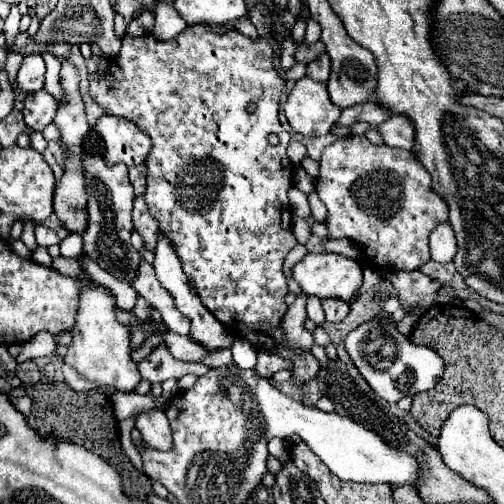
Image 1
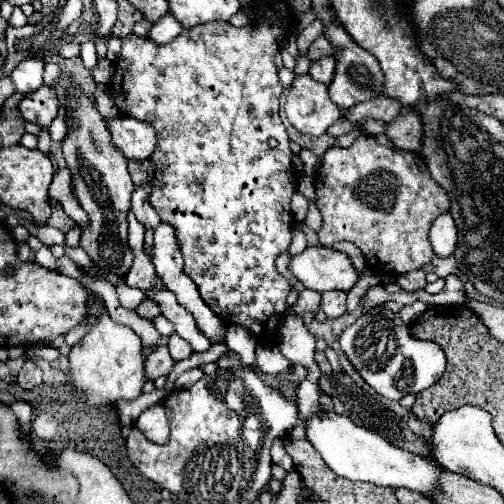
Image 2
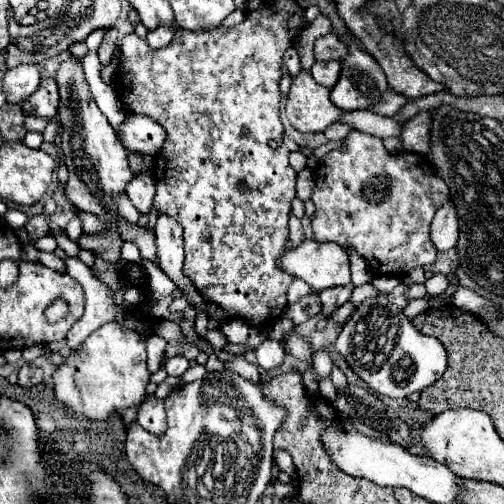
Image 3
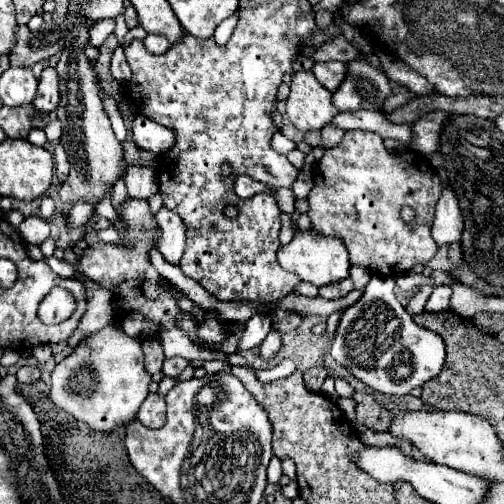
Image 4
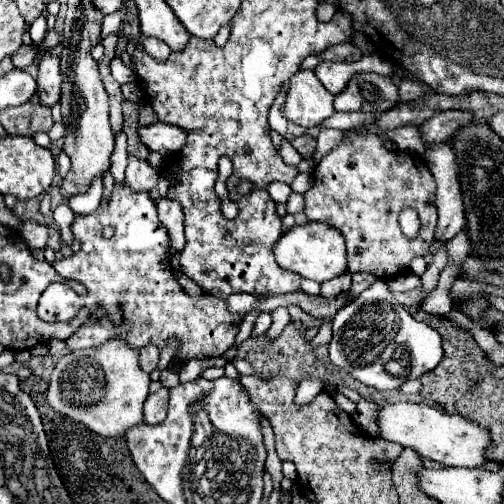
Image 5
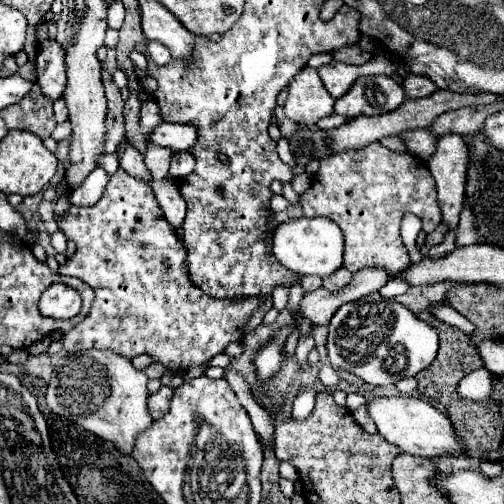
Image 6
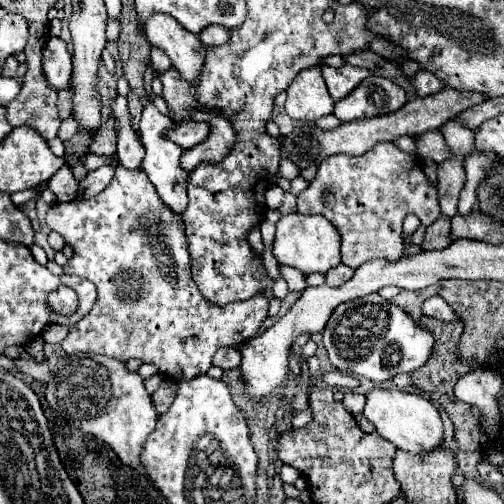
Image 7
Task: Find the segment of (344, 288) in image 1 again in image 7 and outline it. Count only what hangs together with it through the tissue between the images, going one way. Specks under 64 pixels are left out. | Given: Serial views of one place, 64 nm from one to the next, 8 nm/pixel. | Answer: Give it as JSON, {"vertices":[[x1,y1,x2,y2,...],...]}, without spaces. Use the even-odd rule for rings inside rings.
{"vertices":[[298,212,284,214,276,224,274,256,282,266,292,266,304,276,312,272,326,274,330,268,340,264,340,234,324,216,304,216]]}

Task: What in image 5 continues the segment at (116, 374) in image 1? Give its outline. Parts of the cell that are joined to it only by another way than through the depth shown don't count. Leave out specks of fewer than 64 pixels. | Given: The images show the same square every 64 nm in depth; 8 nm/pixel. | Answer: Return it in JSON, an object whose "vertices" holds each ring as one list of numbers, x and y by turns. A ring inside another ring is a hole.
{"vertices":[[112,338,106,344,62,356,52,372,46,396,56,412,82,422,104,438,112,438,126,436,130,426,144,422,142,406,148,396,148,384,150,376,140,368,138,350,124,340]]}

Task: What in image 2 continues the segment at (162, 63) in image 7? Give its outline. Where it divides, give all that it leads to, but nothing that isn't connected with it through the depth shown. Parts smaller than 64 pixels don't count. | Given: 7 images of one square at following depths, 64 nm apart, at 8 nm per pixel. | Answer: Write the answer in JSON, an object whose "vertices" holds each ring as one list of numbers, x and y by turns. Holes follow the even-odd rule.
{"vertices":[[164,14,162,18,160,18,160,22,156,22,154,26,152,26,152,30,150,30,150,40,152,42,158,42,158,44,166,44,166,42,170,42,170,40,174,40,180,32,182,32,184,28,180,26,180,22,172,16,172,14]]}

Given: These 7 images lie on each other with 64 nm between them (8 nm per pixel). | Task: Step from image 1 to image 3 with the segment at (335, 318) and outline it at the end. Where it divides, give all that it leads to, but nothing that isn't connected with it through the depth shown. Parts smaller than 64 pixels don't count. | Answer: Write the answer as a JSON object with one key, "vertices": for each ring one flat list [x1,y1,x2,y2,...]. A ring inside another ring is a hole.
{"vertices":[[348,284,348,288,328,288,328,290,320,292,322,314,330,318,342,304,346,304,350,300,352,290,354,290,354,284]]}

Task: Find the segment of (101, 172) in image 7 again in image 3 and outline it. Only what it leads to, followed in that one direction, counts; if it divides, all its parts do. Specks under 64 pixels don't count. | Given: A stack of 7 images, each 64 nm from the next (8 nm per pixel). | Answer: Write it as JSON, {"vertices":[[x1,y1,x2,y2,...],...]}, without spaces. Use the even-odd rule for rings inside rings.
{"vertices":[[74,216,74,218,72,218,72,222,70,222,68,228,66,228,66,236,68,236,70,240,78,242,78,238,82,236,82,222,80,222,80,216]]}

